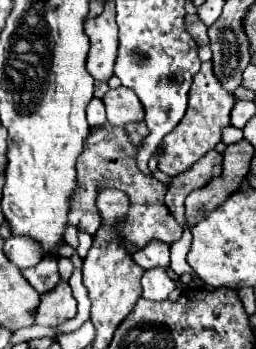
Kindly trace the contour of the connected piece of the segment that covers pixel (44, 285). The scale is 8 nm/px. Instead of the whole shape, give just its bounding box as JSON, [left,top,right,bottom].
[22,254,60,296]

